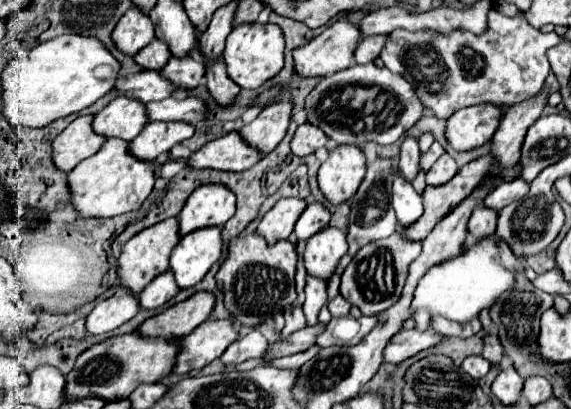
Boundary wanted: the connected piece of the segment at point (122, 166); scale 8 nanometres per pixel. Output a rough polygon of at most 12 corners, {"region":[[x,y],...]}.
{"region":[[108,139],[68,173],[80,217],[140,209],[154,187],[150,163]]}

